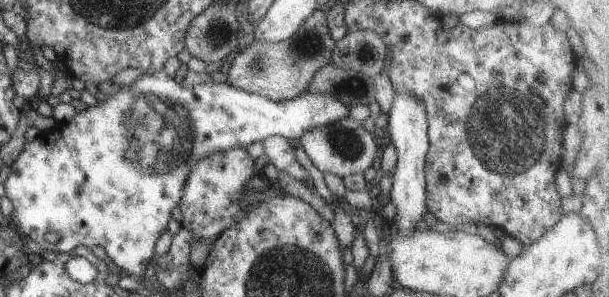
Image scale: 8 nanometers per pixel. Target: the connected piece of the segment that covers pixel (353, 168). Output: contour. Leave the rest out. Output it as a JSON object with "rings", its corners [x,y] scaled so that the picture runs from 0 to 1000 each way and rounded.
{"rings":[[[570,394],[557,401],[550,414],[537,414],[529,428],[517,428],[507,441],[498,441],[498,455],[488,461],[493,498],[530,593],[547,586],[557,599],[575,586],[596,586],[612,549],[612,535],[624,519],[626,492],[617,455],[606,451],[593,411]]]}

